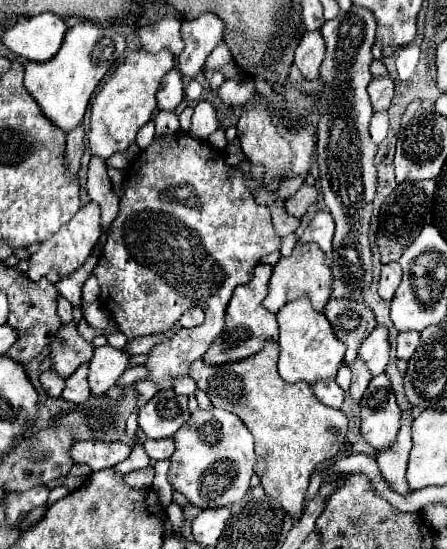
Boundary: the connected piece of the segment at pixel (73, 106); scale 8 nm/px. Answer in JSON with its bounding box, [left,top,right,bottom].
[25,22,125,132]

